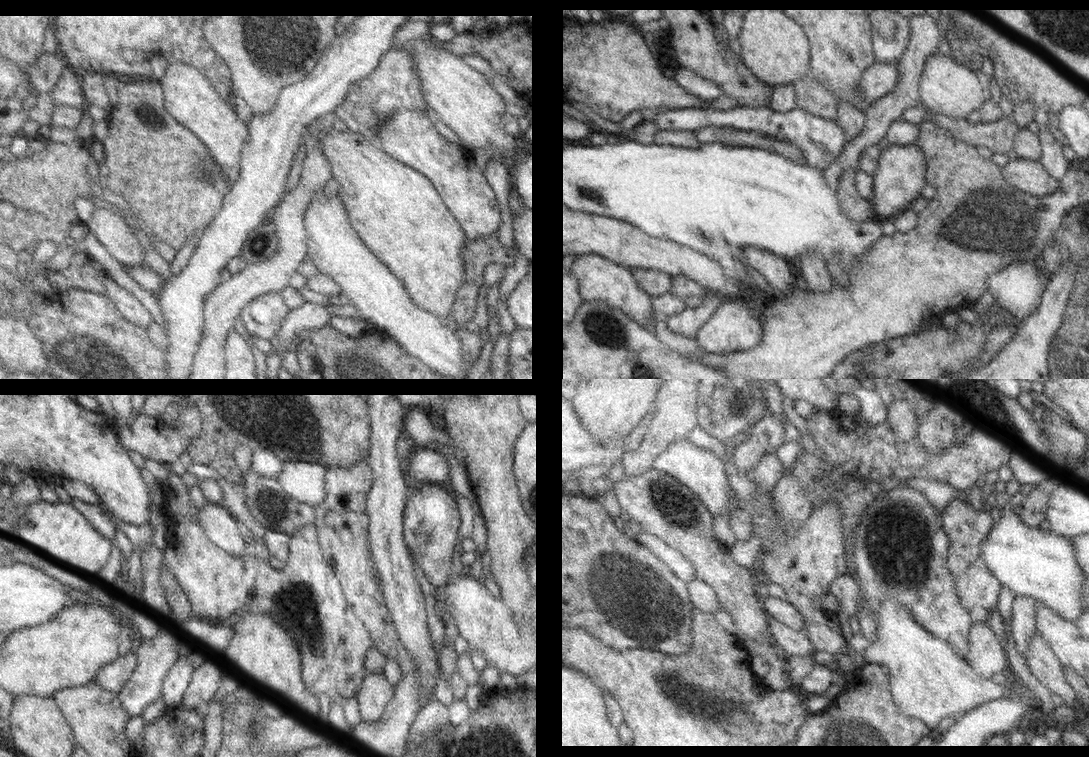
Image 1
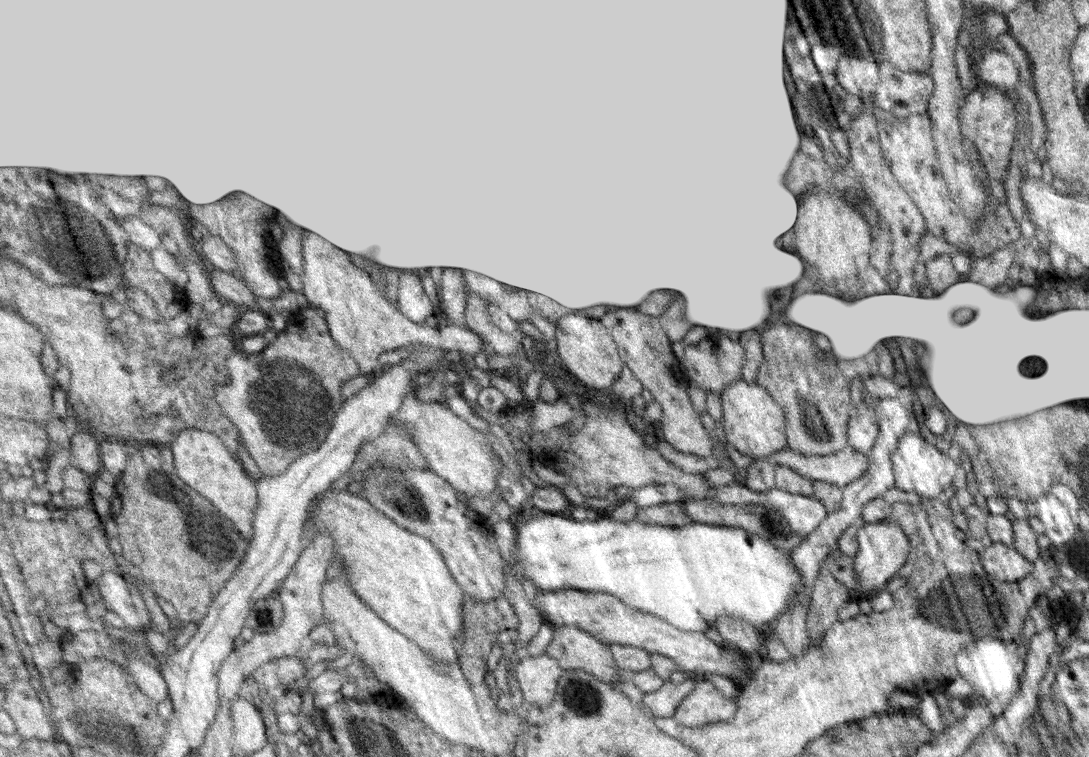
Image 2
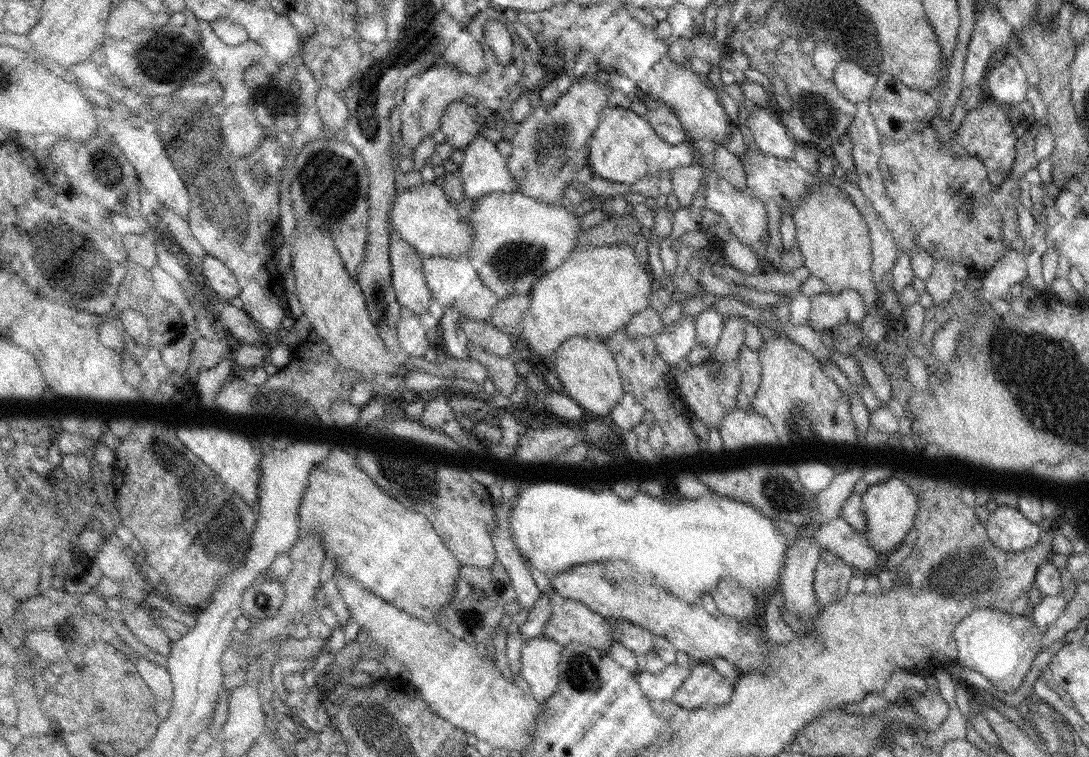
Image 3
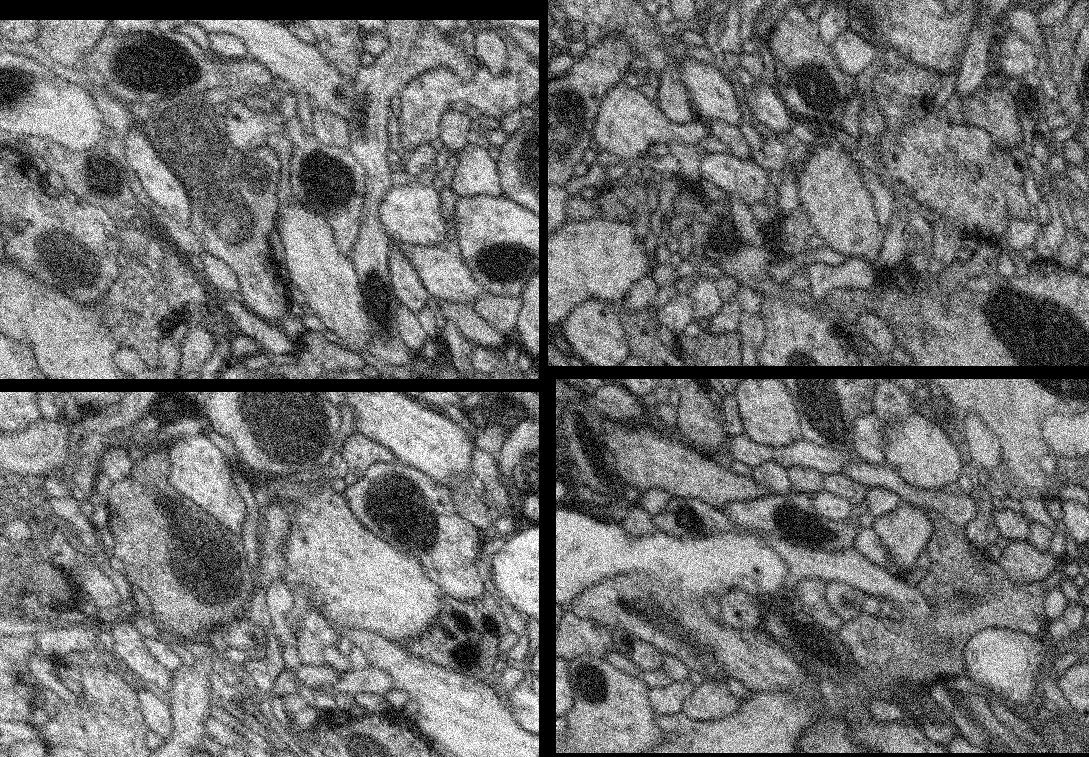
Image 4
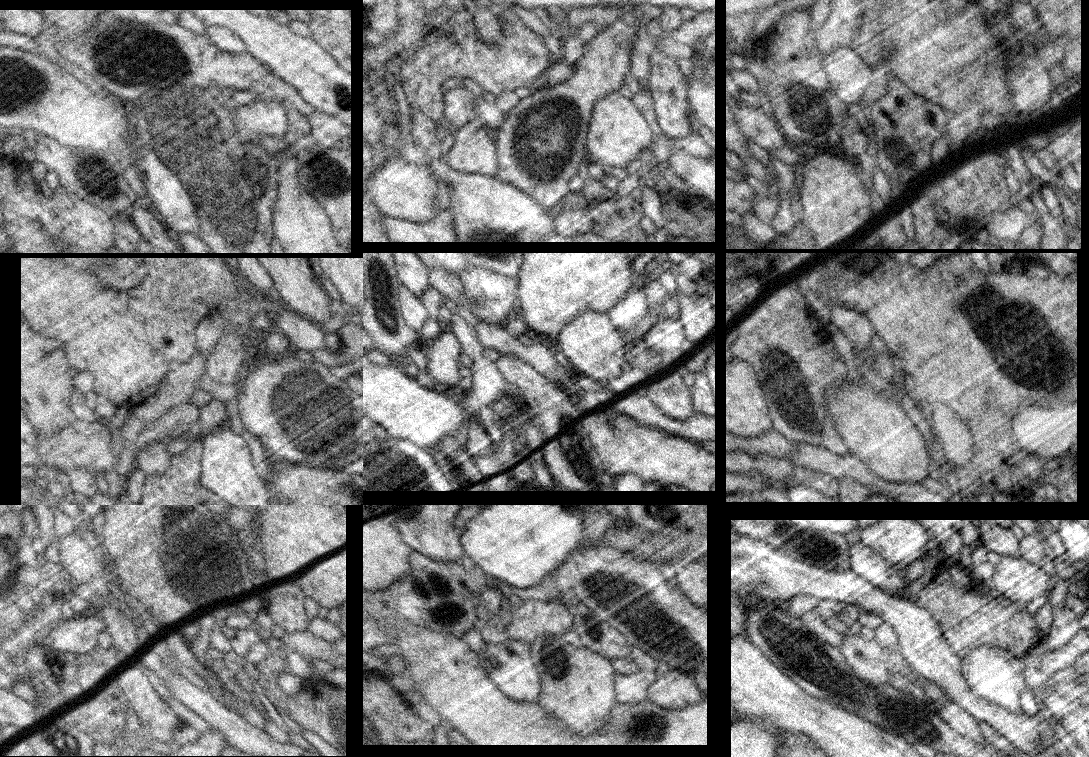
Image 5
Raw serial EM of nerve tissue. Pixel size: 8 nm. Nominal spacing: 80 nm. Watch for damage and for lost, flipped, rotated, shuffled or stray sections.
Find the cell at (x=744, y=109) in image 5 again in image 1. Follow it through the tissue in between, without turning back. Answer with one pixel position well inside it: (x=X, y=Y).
(x=220, y=525)

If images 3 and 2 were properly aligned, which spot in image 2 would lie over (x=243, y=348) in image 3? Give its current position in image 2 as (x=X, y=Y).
(x=245, y=317)

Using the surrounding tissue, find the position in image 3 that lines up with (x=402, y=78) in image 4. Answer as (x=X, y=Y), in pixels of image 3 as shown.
(x=407, y=67)

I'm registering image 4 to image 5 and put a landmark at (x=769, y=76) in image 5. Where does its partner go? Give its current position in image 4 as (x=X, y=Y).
(x=774, y=57)

